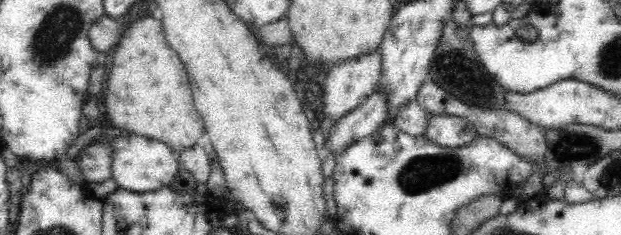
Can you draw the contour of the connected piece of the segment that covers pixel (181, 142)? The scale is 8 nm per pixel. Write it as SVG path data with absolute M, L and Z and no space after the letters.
M157 17L139 18L122 32L115 47L113 69L104 88L105 114L113 127L162 141L178 155L195 145L205 133L203 118L192 99L184 63L167 44L161 20Z

